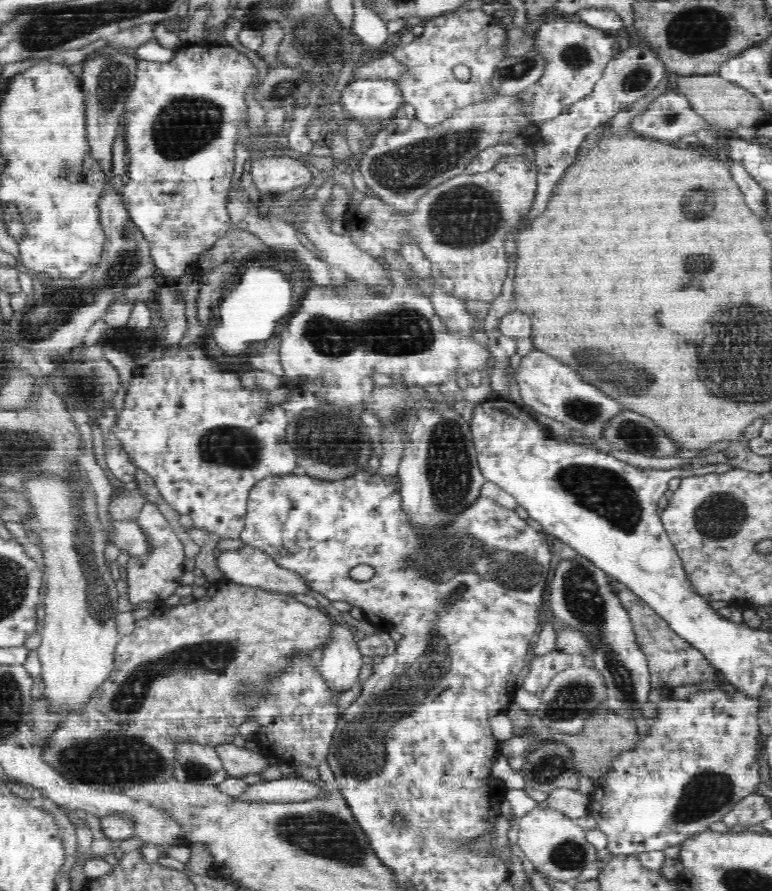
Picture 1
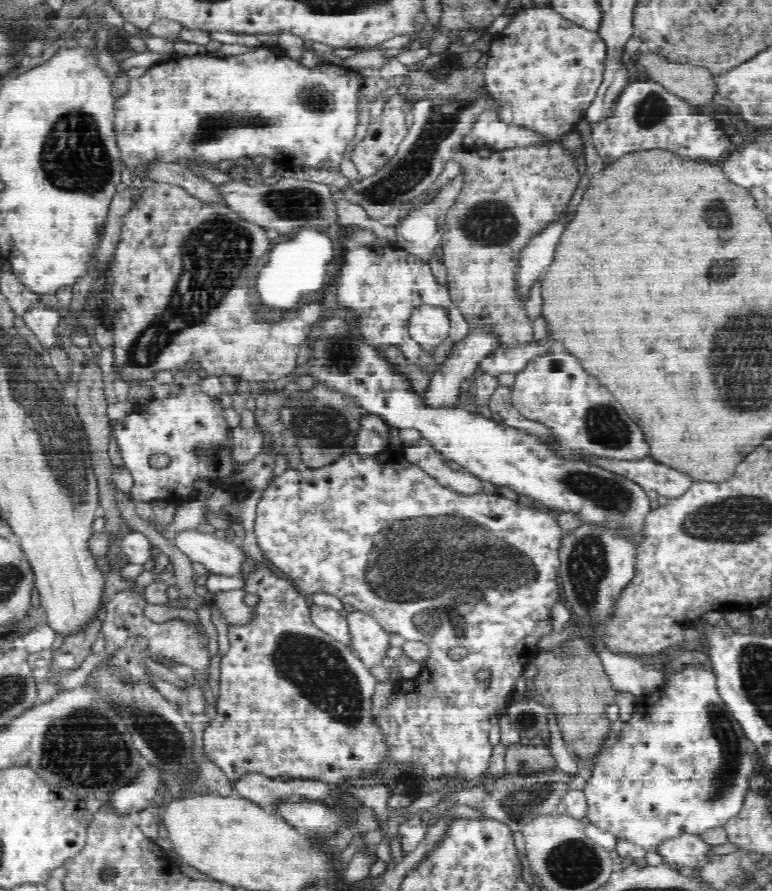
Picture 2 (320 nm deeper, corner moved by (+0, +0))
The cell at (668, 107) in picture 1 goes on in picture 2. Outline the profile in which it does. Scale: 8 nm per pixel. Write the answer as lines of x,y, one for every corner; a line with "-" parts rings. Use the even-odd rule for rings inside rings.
634,78
616,99
611,115
592,124
594,147
605,166
622,155
638,150
664,149
696,160
719,160
730,150
729,136
723,133
713,115
703,114
683,98
668,92
650,78

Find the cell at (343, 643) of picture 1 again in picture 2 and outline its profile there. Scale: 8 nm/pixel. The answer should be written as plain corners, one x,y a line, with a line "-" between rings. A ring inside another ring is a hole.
313,604
310,606
310,614
317,628
351,648
351,634
345,613

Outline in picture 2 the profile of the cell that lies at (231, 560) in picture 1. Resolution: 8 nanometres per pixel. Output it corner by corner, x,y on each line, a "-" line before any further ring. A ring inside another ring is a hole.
197,529
177,532
173,543
195,564
203,564
211,573
226,576
241,576
244,564
244,549
227,538
200,532

